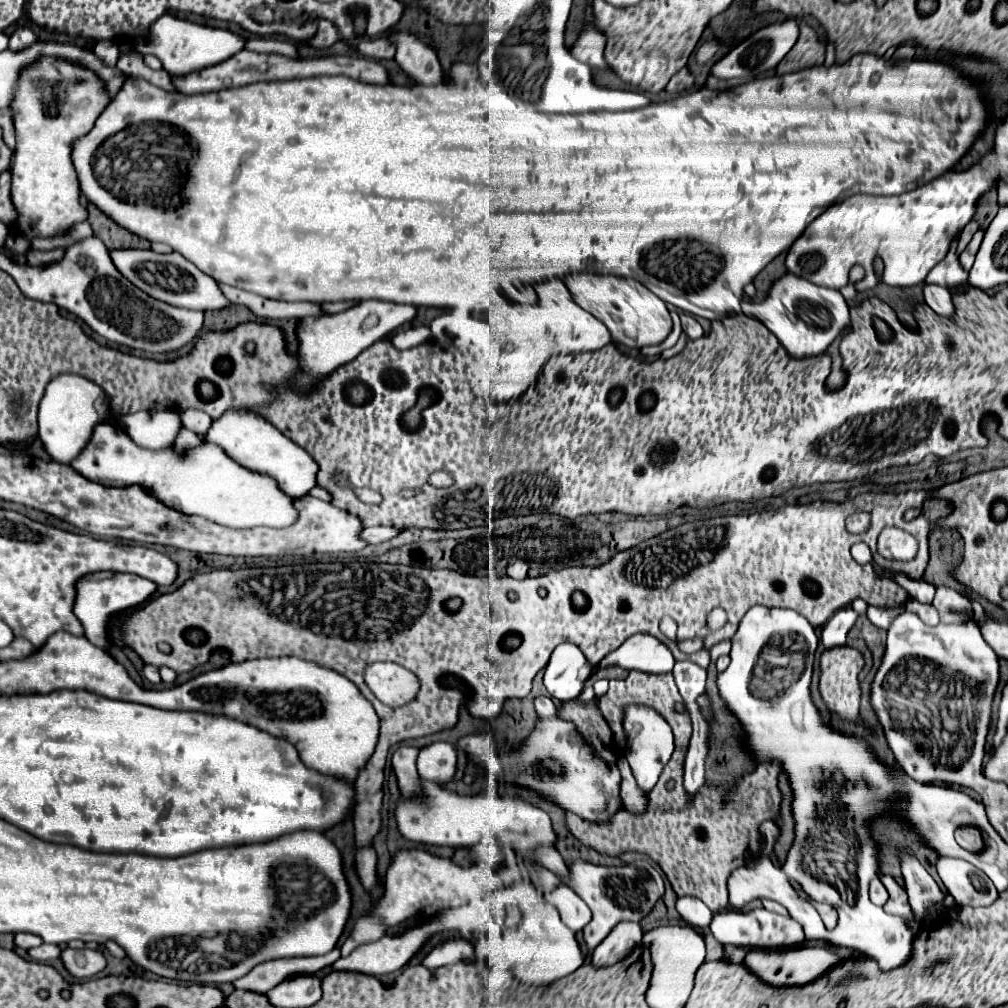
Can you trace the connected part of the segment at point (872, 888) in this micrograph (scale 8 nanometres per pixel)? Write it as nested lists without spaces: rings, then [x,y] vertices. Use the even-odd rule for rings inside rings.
[[[873,878],[873,880],[869,882],[869,898],[871,898],[873,904],[877,904],[877,906],[883,906],[883,904],[887,902],[889,894],[887,894],[887,890],[885,890],[885,886],[881,884],[879,878]]]

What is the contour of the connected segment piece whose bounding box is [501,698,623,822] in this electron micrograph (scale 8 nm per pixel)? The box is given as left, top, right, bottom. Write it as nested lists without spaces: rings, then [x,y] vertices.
[[[539,698],[539,722],[521,750],[501,756],[501,776],[505,776],[503,780],[507,782],[537,788],[537,792],[547,800],[555,802],[563,810],[575,812],[585,820],[605,820],[623,804],[619,796],[619,768],[617,764],[609,768],[601,758],[597,758],[577,728],[571,722],[561,720],[555,710],[557,708],[551,704],[551,700]]]

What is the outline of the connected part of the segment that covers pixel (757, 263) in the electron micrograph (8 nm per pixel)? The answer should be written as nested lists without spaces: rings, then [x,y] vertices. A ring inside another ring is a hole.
[[[857,54],[853,56],[849,62],[845,64],[833,64],[833,66],[813,66],[813,68],[805,68],[805,70],[799,70],[799,72],[793,72],[793,74],[785,74],[785,76],[771,76],[771,78],[757,78],[757,80],[751,80],[747,84],[741,84],[741,86],[733,86],[725,92],[715,92],[715,90],[709,90],[709,88],[701,88],[693,94],[685,94],[685,96],[677,96],[673,100],[667,100],[667,102],[657,102],[657,104],[649,104],[645,108],[639,108],[639,110],[633,110],[633,112],[589,112],[589,114],[541,114],[537,110],[529,110],[529,104],[521,104],[521,100],[513,100],[513,96],[509,96],[507,92],[503,90],[493,90],[489,88],[487,84],[481,84],[481,78],[479,78],[479,72],[477,72],[477,66],[471,66],[471,64],[453,64],[451,68],[451,80],[447,84],[439,84],[439,86],[393,86],[393,84],[387,84],[387,86],[375,86],[375,84],[365,84],[365,82],[359,82],[359,80],[353,80],[353,78],[347,78],[347,76],[317,76],[317,78],[305,78],[305,80],[285,80],[285,82],[269,82],[269,84],[249,84],[245,88],[231,88],[231,90],[221,90],[221,92],[209,92],[209,94],[195,94],[195,96],[185,96],[181,92],[175,92],[175,94],[169,94],[153,84],[149,84],[147,80],[143,78],[137,78],[137,76],[127,76],[127,80],[123,82],[121,90],[117,92],[117,96],[113,98],[113,102],[101,112],[101,116],[97,118],[93,130],[79,138],[73,146],[73,162],[75,162],[75,168],[77,168],[77,174],[79,174],[79,182],[81,182],[81,190],[85,192],[87,200],[91,204],[95,204],[97,208],[101,208],[109,218],[113,218],[117,224],[121,224],[123,228],[127,228],[129,232],[141,236],[141,238],[147,238],[151,242],[163,242],[163,244],[169,244],[173,250],[177,250],[179,254],[183,254],[187,260],[191,260],[199,270],[203,270],[207,276],[211,276],[213,280],[217,282],[223,282],[223,284],[229,284],[229,286],[235,286],[235,288],[243,288],[243,290],[249,290],[249,292],[255,292],[263,298],[269,298],[269,300],[287,300],[287,302],[297,302],[297,300],[307,300],[307,302],[317,302],[317,304],[323,304],[323,302],[345,302],[345,300],[365,300],[365,298],[375,298],[375,300],[387,300],[387,302],[397,302],[397,304],[411,304],[411,306],[451,306],[455,308],[457,304],[457,296],[461,294],[461,286],[467,286],[467,288],[473,288],[473,280],[477,280],[477,284],[491,284],[495,282],[495,276],[497,276],[497,260],[499,260],[499,252],[497,248],[515,248],[517,254],[531,254],[531,268],[535,266],[535,260],[541,264],[543,262],[543,278],[533,278],[523,282],[523,284],[537,284],[541,280],[549,280],[549,278],[561,278],[565,276],[567,272],[597,272],[597,274],[615,274],[615,276],[623,276],[623,278],[635,278],[639,282],[643,282],[651,292],[655,292],[661,300],[665,300],[667,304],[675,304],[677,308],[689,312],[697,317],[702,317],[710,321],[715,319],[721,319],[725,317],[725,314],[741,314],[741,300],[743,300],[743,288],[745,284],[749,284],[775,256],[779,256],[781,252],[789,250],[789,246],[801,236],[801,232],[807,228],[807,224],[811,220],[815,220],[825,208],[829,208],[831,204],[839,202],[839,200],[845,200],[853,194],[877,194],[877,196],[889,196],[889,194],[903,194],[907,190],[915,190],[923,184],[927,184],[929,180],[941,176],[943,172],[951,170],[959,158],[969,150],[969,146],[977,140],[977,136],[985,130],[987,126],[987,114],[985,114],[985,106],[983,106],[983,100],[981,100],[981,94],[979,90],[973,86],[971,80],[963,78],[959,72],[955,72],[953,68],[949,66],[943,66],[939,62],[929,62],[929,60],[901,60],[901,62],[891,62],[887,58],[877,58],[873,54]],[[185,172],[189,172],[189,180],[187,184],[181,182],[181,178],[185,178]],[[179,184],[185,184],[185,188],[181,190],[181,196],[183,196],[183,204],[181,204],[181,196],[177,196],[179,192]],[[169,204],[173,204],[173,208],[177,208],[175,212],[171,210],[161,210],[161,208],[169,208]]]

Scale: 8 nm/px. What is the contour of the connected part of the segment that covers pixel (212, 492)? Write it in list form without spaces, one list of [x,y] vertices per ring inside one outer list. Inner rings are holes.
[[[105,422],[95,428],[91,442],[71,466],[85,478],[105,486],[141,484],[169,508],[183,514],[199,514],[231,528],[285,528],[297,520],[293,498],[283,494],[273,478],[241,468],[221,448],[209,442],[181,456],[175,454],[173,448],[153,452],[139,448],[121,428]]]

